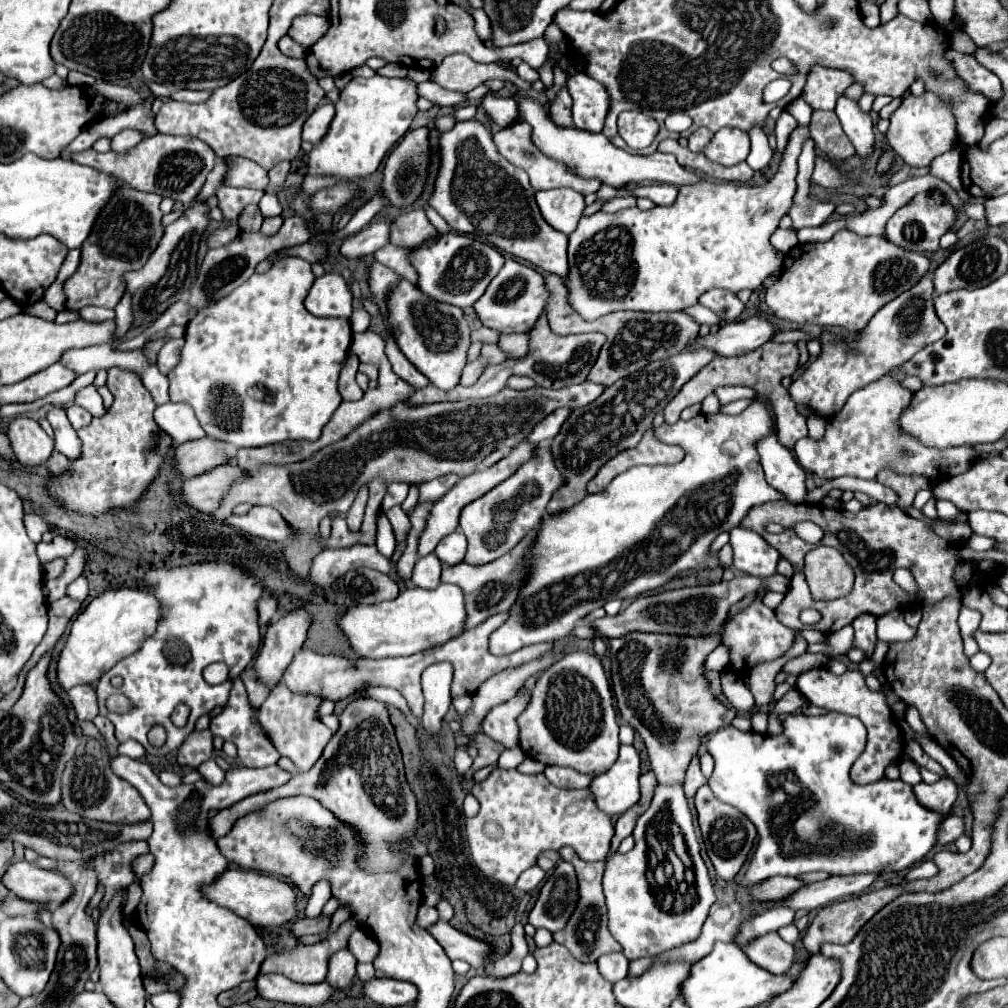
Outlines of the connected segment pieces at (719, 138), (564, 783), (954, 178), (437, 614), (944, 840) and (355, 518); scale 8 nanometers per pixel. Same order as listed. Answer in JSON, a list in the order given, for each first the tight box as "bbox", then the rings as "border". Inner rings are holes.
[{"bbox":[702,128,750,166],"border":[[[722,128],[712,136],[710,144],[702,152],[704,156],[710,158],[710,162],[732,166],[746,160],[750,152],[750,140],[748,140],[748,134],[742,130]]]},{"bbox":[545,766,594,788],"border":[[[546,766],[545,776],[551,784],[561,788],[584,788],[588,787],[594,776],[581,774],[568,767]]]},{"bbox":[930,146,962,190],"border":[[[956,146],[954,150],[942,154],[930,164],[930,174],[946,180],[954,190],[960,190],[960,166],[962,166],[962,148]]]},{"bbox":[338,584,466,658],"border":[[[440,584],[436,590],[406,588],[396,600],[380,602],[372,606],[352,606],[338,620],[340,630],[348,638],[348,646],[356,650],[362,658],[388,658],[388,656],[408,656],[420,650],[444,644],[448,638],[462,632],[466,620],[464,598],[458,586]]]},{"bbox":[936,816,964,844],"border":[[[948,816],[940,824],[940,830],[936,832],[936,842],[938,844],[950,844],[964,832],[964,820],[958,816]]]},{"bbox":[346,488,368,532],"border":[[[360,488],[360,490],[358,490],[358,496],[356,496],[354,504],[352,504],[352,508],[350,508],[348,514],[346,514],[346,522],[348,522],[348,528],[350,528],[352,532],[358,532],[360,526],[362,526],[366,502],[368,502],[368,490],[366,490],[366,488]]]}]

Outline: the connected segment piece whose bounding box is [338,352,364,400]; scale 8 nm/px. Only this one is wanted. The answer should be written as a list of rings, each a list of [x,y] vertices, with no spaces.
[[[350,352],[350,356],[348,356],[348,362],[346,362],[346,366],[342,368],[342,372],[340,372],[340,384],[338,384],[338,390],[340,390],[340,394],[342,394],[342,398],[344,400],[356,400],[356,398],[362,398],[362,390],[358,388],[358,384],[356,384],[356,380],[354,380],[354,376],[356,376],[356,372],[358,372],[358,358]]]

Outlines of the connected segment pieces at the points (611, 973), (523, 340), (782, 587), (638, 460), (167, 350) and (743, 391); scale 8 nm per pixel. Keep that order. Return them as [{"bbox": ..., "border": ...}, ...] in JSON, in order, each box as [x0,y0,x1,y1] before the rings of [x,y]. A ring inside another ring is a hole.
[{"bbox":[598,952,628,984],"border":[[[616,952],[616,954],[604,954],[604,956],[598,958],[598,968],[600,968],[600,974],[608,982],[614,984],[614,982],[626,978],[626,974],[628,974],[628,960],[620,952]]]},{"bbox":[498,334,528,360],"border":[[[504,334],[504,336],[500,336],[498,346],[506,354],[508,360],[524,358],[524,354],[528,354],[528,336],[522,336],[522,334]]]},{"bbox":[766,574,790,592],"border":[[[780,574],[772,576],[770,580],[766,580],[766,586],[768,586],[770,590],[774,590],[774,592],[786,592],[786,590],[788,590],[788,584],[790,584],[790,580],[784,578],[784,576],[780,576]]]},{"bbox":[586,430,684,494],"border":[[[646,430],[646,434],[643,435],[642,440],[638,442],[638,446],[634,446],[632,450],[624,450],[624,452],[616,454],[616,458],[612,458],[608,464],[604,464],[598,470],[598,474],[592,478],[592,482],[588,482],[586,490],[588,490],[588,494],[602,492],[618,474],[626,472],[632,466],[676,464],[684,456],[682,448],[676,445],[662,444],[662,442],[656,440],[656,436],[654,436],[652,430]]]},{"bbox":[157,338,184,375],"border":[[[184,338],[166,340],[166,344],[160,348],[157,356],[157,366],[160,368],[160,372],[165,375],[170,372],[170,366],[174,366],[178,362],[178,354],[180,354],[182,346],[184,346]]]},{"bbox":[714,386,756,406],"border":[[[724,386],[724,388],[716,388],[714,394],[722,406],[730,404],[734,400],[740,400],[740,398],[754,398],[756,396],[754,390],[746,388],[746,386]]]}]

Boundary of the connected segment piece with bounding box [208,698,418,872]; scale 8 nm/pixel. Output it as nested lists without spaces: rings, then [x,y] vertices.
[[[372,698],[352,700],[340,714],[338,732],[332,736],[332,740],[324,748],[324,754],[312,766],[312,770],[294,774],[288,784],[276,790],[248,796],[230,808],[218,810],[218,814],[208,820],[208,830],[214,838],[220,838],[228,834],[228,830],[240,816],[262,808],[274,798],[292,794],[316,798],[322,806],[332,810],[336,818],[354,826],[366,842],[366,850],[370,856],[364,866],[370,872],[394,870],[400,858],[392,854],[392,844],[398,840],[408,840],[414,834],[418,808],[416,798],[404,776],[402,752],[386,704]]]

